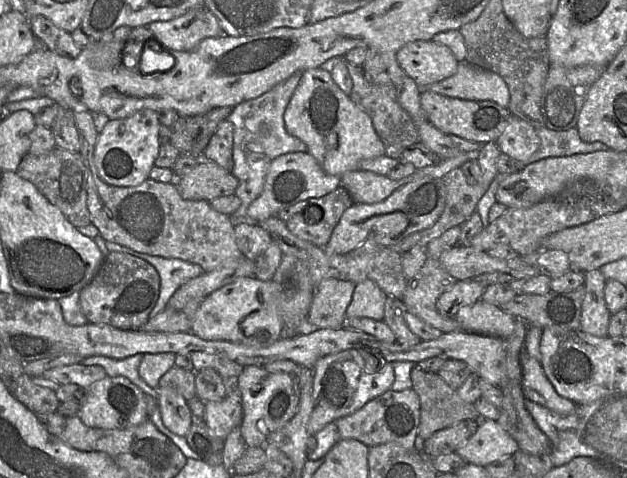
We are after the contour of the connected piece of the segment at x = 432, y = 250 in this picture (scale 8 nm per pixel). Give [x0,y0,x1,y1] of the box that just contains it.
[402,225,462,333]

